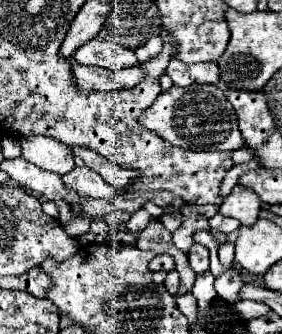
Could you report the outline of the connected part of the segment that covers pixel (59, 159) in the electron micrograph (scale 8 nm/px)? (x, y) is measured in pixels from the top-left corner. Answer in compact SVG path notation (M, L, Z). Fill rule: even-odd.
M24 136L20 138L22 158L36 164L42 170L50 170L56 174L66 174L74 168L74 154L70 146L44 138L44 136Z

